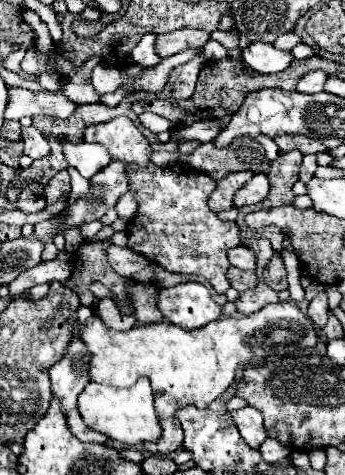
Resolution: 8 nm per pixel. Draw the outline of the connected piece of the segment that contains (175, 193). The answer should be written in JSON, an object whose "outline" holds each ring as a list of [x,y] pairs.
{"outline":[[[151,161],[145,167],[137,167],[137,165],[129,165],[129,189],[137,193],[137,201],[139,201],[139,209],[137,209],[137,217],[131,221],[129,227],[129,247],[141,255],[145,255],[147,259],[155,261],[157,265],[165,267],[167,271],[173,273],[197,273],[203,275],[217,293],[225,293],[229,287],[229,281],[225,277],[227,269],[229,269],[229,261],[227,261],[227,251],[235,245],[241,243],[239,239],[239,229],[233,221],[221,221],[209,207],[207,207],[207,199],[211,195],[211,191],[215,189],[215,180],[205,173],[191,169],[187,164],[177,163],[169,167],[157,167]]]}

